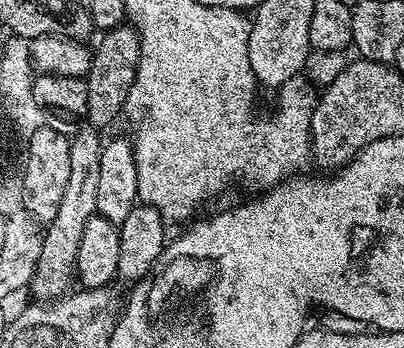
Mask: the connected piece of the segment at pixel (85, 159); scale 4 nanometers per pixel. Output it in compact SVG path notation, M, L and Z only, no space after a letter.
M84 124L80 131L70 138L70 176L66 179L66 189L62 192L62 204L54 220L43 231L44 243L36 261L36 271L32 276L30 291L33 299L51 300L62 298L69 293L71 282L74 282L74 267L78 256L78 243L82 240L82 231L86 229L86 220L97 214L98 204L98 160L102 160L104 142L101 131Z

